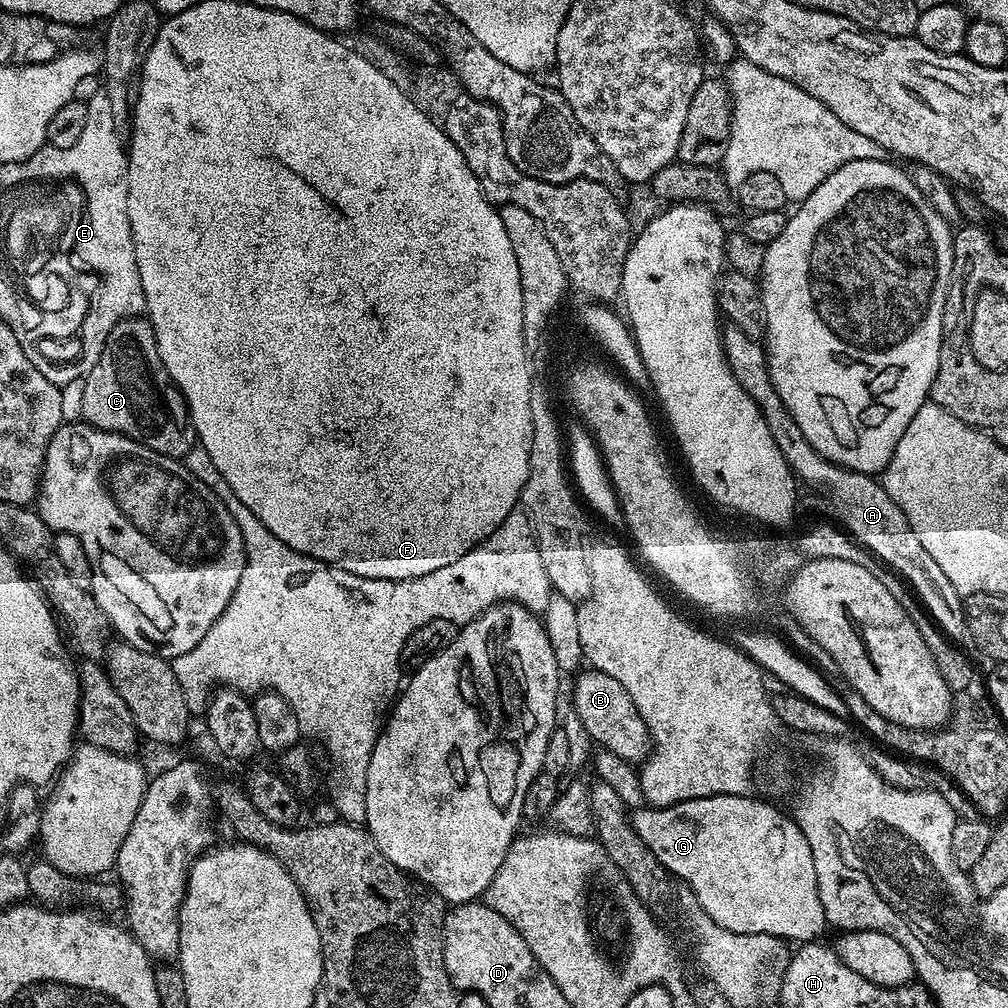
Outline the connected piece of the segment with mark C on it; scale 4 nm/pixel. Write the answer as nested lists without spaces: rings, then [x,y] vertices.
[[[143,315],[130,316],[119,320],[110,330],[104,343],[99,362],[83,377],[82,406],[78,410],[83,423],[101,428],[104,432],[117,432],[130,439],[145,444],[152,451],[163,456],[182,458],[197,443],[196,429],[188,414],[188,404],[183,394],[173,384],[162,358],[158,354],[158,342],[154,338],[152,323]]]

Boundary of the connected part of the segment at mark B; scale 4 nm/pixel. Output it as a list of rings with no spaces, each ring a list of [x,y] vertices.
[[[589,667],[588,672],[580,670],[575,673],[576,681],[572,684],[570,703],[576,708],[578,718],[589,732],[589,738],[603,751],[618,754],[618,758],[629,762],[643,762],[650,755],[650,737],[646,722],[642,722],[642,714],[630,702],[630,694],[626,694],[621,686],[610,674],[600,672]]]

